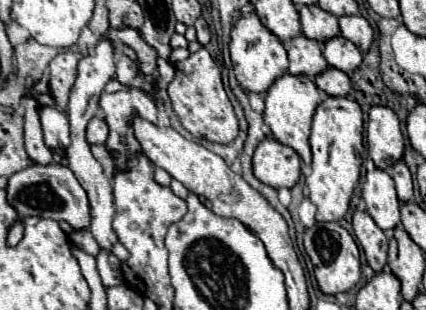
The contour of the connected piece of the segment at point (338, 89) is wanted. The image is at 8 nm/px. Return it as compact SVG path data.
M328 66L322 74L318 74L318 78L314 78L314 82L320 90L324 90L330 96L346 96L352 88L348 74L342 70L334 70L332 66Z

